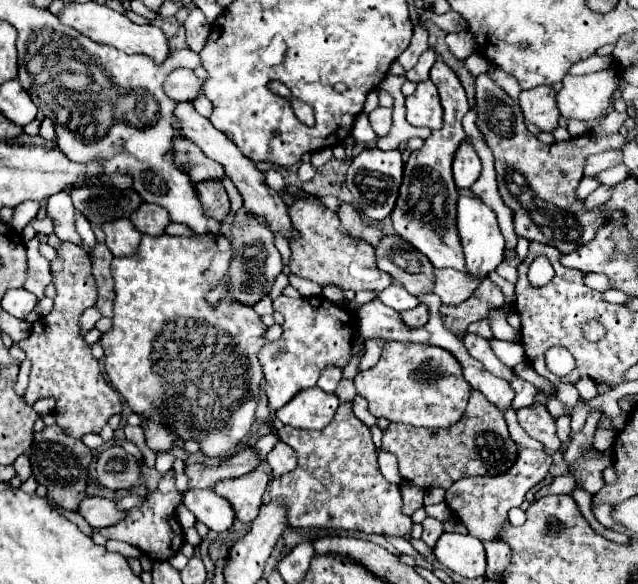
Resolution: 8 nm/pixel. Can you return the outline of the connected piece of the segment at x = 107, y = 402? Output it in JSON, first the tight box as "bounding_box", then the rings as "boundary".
{"bounding_box":[18,242,122,438],"boundary":[[[62,242],[56,246],[56,258],[50,262],[52,284],[56,286],[54,308],[48,316],[32,324],[32,334],[18,342],[18,348],[26,352],[30,360],[30,384],[24,400],[34,404],[40,396],[52,396],[56,400],[54,418],[56,424],[72,438],[82,438],[88,432],[100,432],[112,414],[122,412],[118,392],[104,380],[98,360],[92,356],[90,346],[78,334],[78,318],[86,308],[96,302],[96,292],[80,292],[72,288],[72,244]]]}

